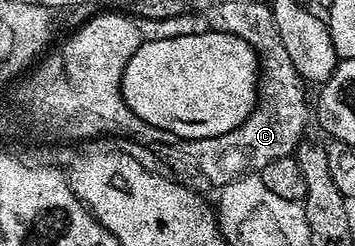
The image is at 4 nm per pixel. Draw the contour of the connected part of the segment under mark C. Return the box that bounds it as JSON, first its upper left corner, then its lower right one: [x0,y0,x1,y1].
[186,23,309,187]

